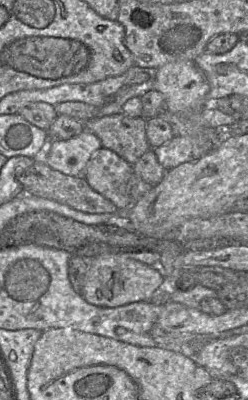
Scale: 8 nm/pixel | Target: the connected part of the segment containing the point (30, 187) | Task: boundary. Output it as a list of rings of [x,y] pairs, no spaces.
[[[37,158],[32,166],[30,166],[29,168],[27,168],[26,170],[22,172],[22,174],[19,177],[19,181],[22,185],[23,193],[54,200],[56,202],[65,204],[67,206],[70,206],[73,209],[76,209],[85,213],[116,214],[116,213],[122,212],[122,211],[119,211],[118,208],[111,201],[106,199],[104,196],[102,196],[98,192],[94,191],[83,176],[70,176],[70,175],[63,174],[62,172],[58,170],[52,169],[49,165],[46,164],[45,161],[43,161],[40,158]]]

